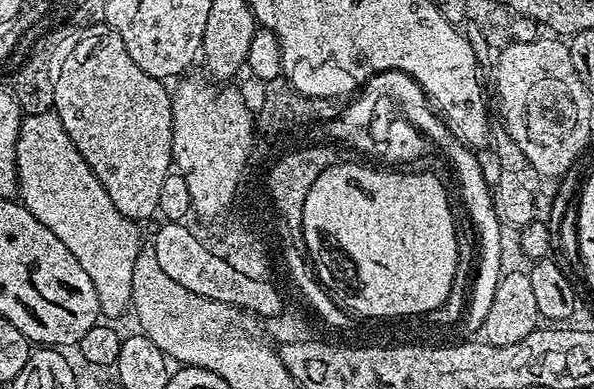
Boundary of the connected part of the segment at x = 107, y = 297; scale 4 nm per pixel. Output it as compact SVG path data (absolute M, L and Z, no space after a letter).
M56 112L30 113L22 116L21 130L17 140L17 183L20 200L47 227L67 246L67 251L79 259L83 271L91 275L91 283L95 283L97 294L101 300L101 311L106 318L121 317L130 312L133 304L131 291L131 273L135 271L135 259L143 248L143 241L137 234L138 226L129 218L124 217L115 207L111 195L99 183L95 171L79 155L75 143L71 143L71 135L63 131L63 123L58 119Z

